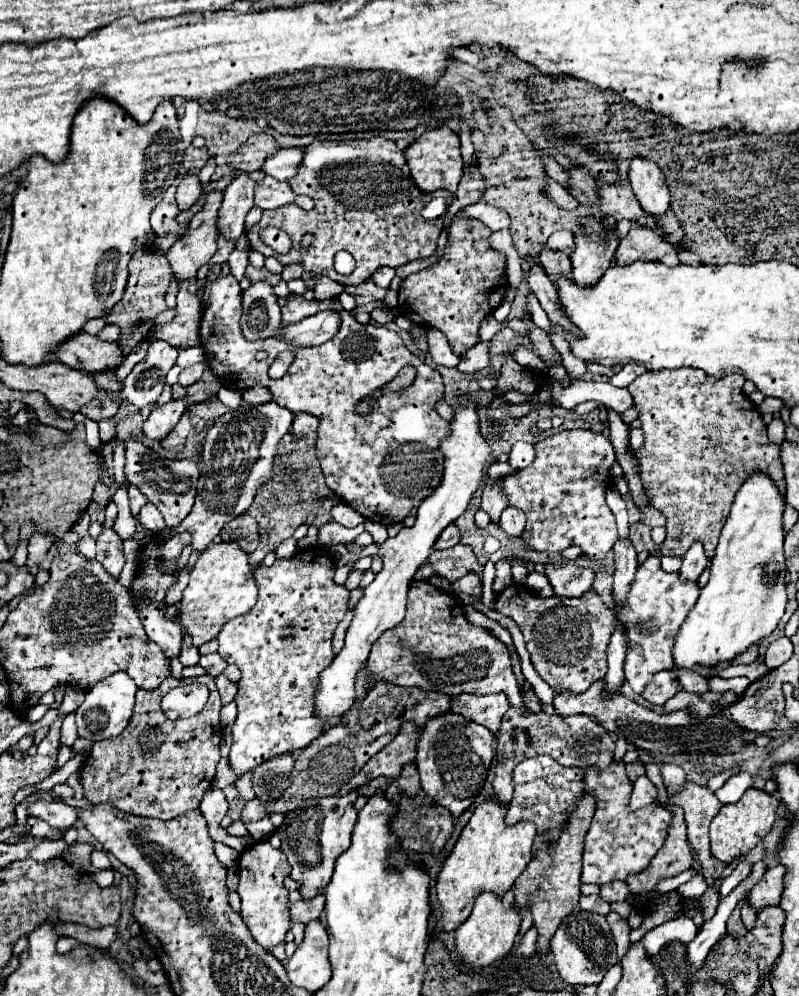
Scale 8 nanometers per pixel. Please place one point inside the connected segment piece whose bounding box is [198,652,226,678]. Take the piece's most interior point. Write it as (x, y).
(213, 664)

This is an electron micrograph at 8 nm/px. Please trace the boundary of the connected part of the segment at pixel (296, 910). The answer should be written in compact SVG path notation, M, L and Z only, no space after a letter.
M318 894L318 898L312 898L312 900L298 900L298 902L292 902L290 904L290 918L292 922L310 922L310 920L316 920L324 908L324 896Z

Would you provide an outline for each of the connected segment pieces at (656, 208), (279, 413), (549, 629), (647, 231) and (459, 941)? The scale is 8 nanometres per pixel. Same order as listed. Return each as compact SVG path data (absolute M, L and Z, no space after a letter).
M632 158L628 180L632 184L632 190L642 204L642 208L650 214L664 214L670 206L670 192L664 180L662 170L656 166L656 162L646 158Z
M274 400L260 406L250 406L250 410L240 408L220 416L206 432L202 458L198 462L200 480L194 508L176 528L164 528L160 538L168 538L178 532L190 532L192 548L202 552L224 524L248 510L258 488L272 474L276 446L282 436L290 432L292 420L294 414L288 408L278 406Z
M510 584L496 596L494 608L510 616L520 626L536 672L556 694L580 694L588 690L592 682L604 678L606 644L614 630L616 618L614 610L604 604L598 592L588 590L580 598L542 598L526 586Z
M632 222L630 232L618 244L614 262L624 266L634 260L660 260L666 266L678 266L680 248L682 248L680 244L668 242L660 234L660 228L650 228L650 226Z
M490 892L480 894L476 898L474 910L468 916L468 920L456 928L456 954L472 970L486 968L486 966L494 964L498 958L504 958L512 950L518 928L520 928L520 916L518 916L516 908L504 908L502 898L498 898Z

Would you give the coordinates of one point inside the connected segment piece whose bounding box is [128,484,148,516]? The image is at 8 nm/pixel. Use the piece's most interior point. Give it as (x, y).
(137, 499)

